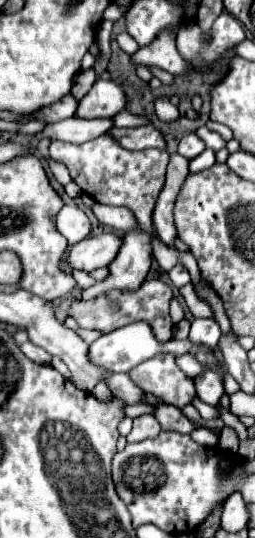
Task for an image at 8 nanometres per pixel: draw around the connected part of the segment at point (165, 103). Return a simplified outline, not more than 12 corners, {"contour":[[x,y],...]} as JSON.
{"contour":[[168,98],[156,100],[156,116],[162,122],[176,122],[178,108]]}

